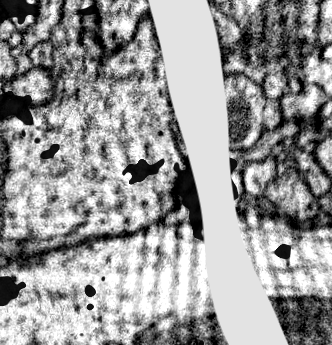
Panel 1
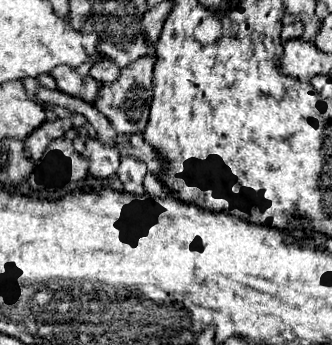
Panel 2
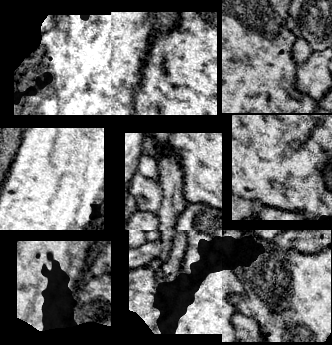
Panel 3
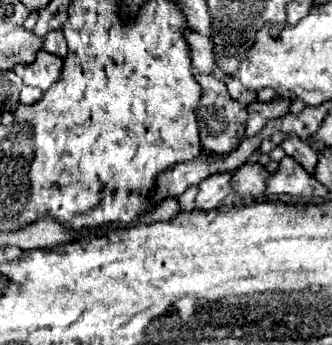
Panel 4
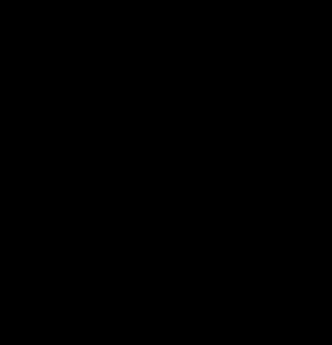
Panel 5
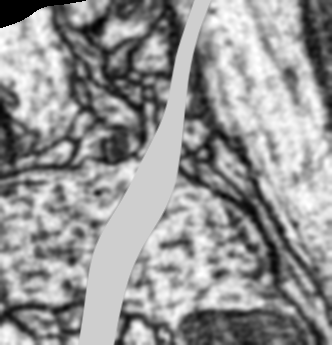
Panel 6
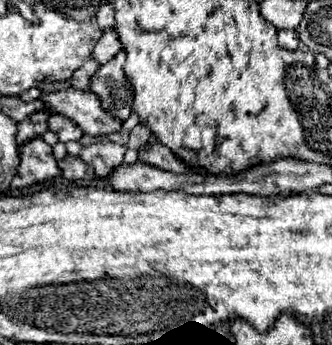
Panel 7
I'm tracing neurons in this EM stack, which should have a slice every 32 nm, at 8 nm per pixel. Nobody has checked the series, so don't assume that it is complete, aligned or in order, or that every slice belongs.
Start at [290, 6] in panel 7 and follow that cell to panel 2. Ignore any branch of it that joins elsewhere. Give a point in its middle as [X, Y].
[300, 61]

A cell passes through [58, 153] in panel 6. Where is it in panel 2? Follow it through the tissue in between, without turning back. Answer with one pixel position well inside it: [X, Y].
[152, 23]

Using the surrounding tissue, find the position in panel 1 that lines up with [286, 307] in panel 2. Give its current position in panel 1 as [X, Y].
[37, 319]

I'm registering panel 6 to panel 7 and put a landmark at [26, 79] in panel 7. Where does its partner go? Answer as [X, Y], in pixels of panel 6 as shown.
[63, 70]

